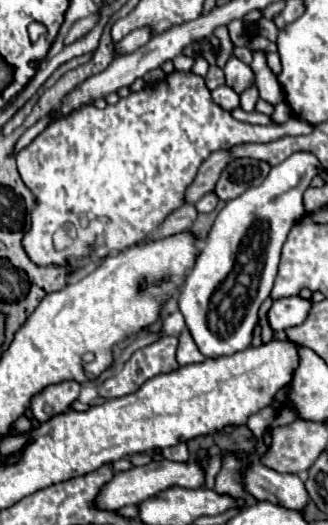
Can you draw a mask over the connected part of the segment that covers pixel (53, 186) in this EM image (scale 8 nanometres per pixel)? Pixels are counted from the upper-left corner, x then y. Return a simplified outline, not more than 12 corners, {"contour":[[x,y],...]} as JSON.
{"contour":[[180,71],[16,155],[28,259],[88,263],[184,205],[212,151],[312,133],[236,121]]}

